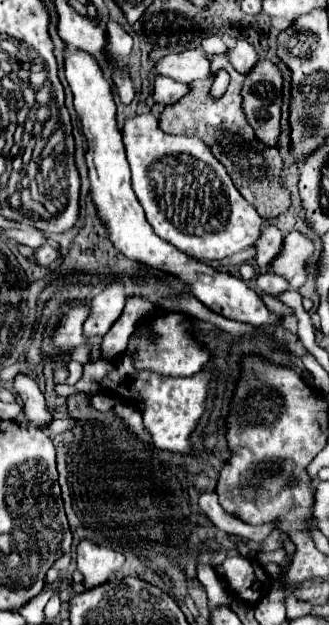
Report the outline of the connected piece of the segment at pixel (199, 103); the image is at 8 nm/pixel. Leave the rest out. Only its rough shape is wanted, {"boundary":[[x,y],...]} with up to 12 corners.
{"boundary":[[226,55],[226,93],[212,81],[168,105],[160,129],[200,137],[260,217],[290,207],[282,157],[242,111],[244,75]]}

